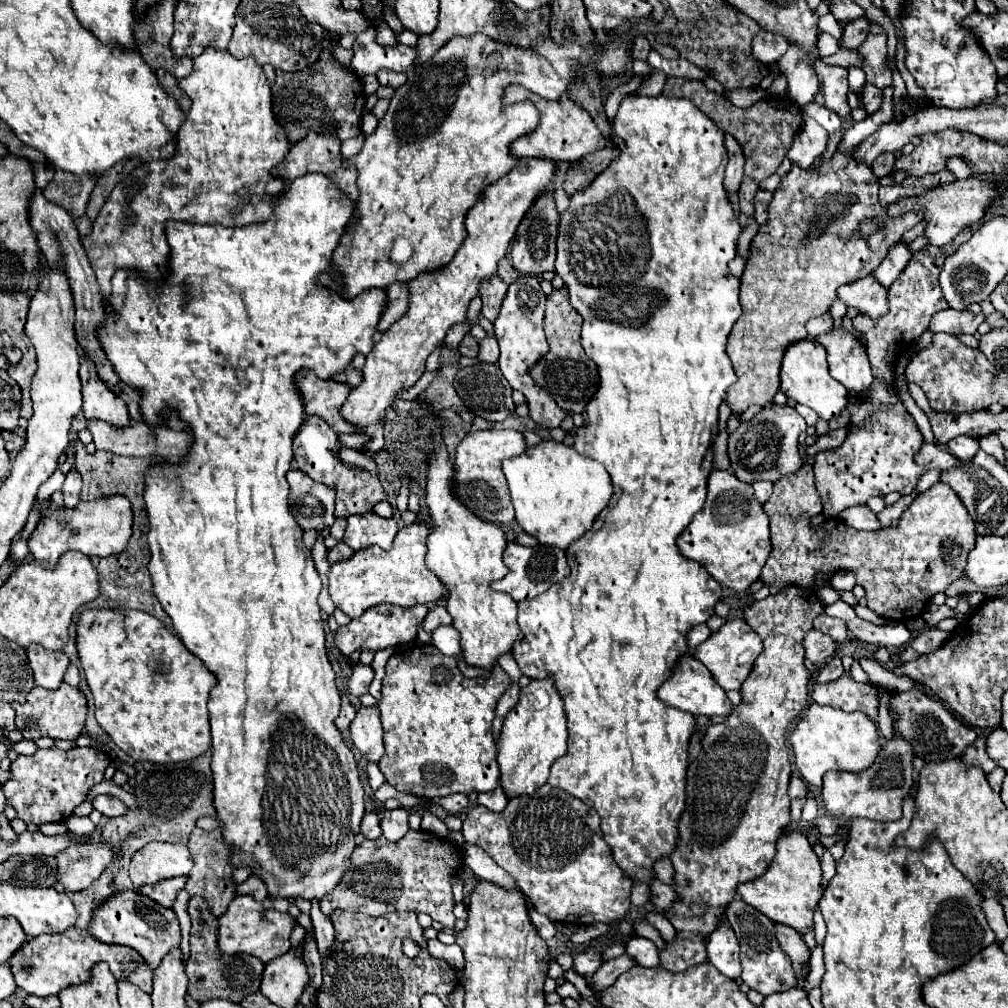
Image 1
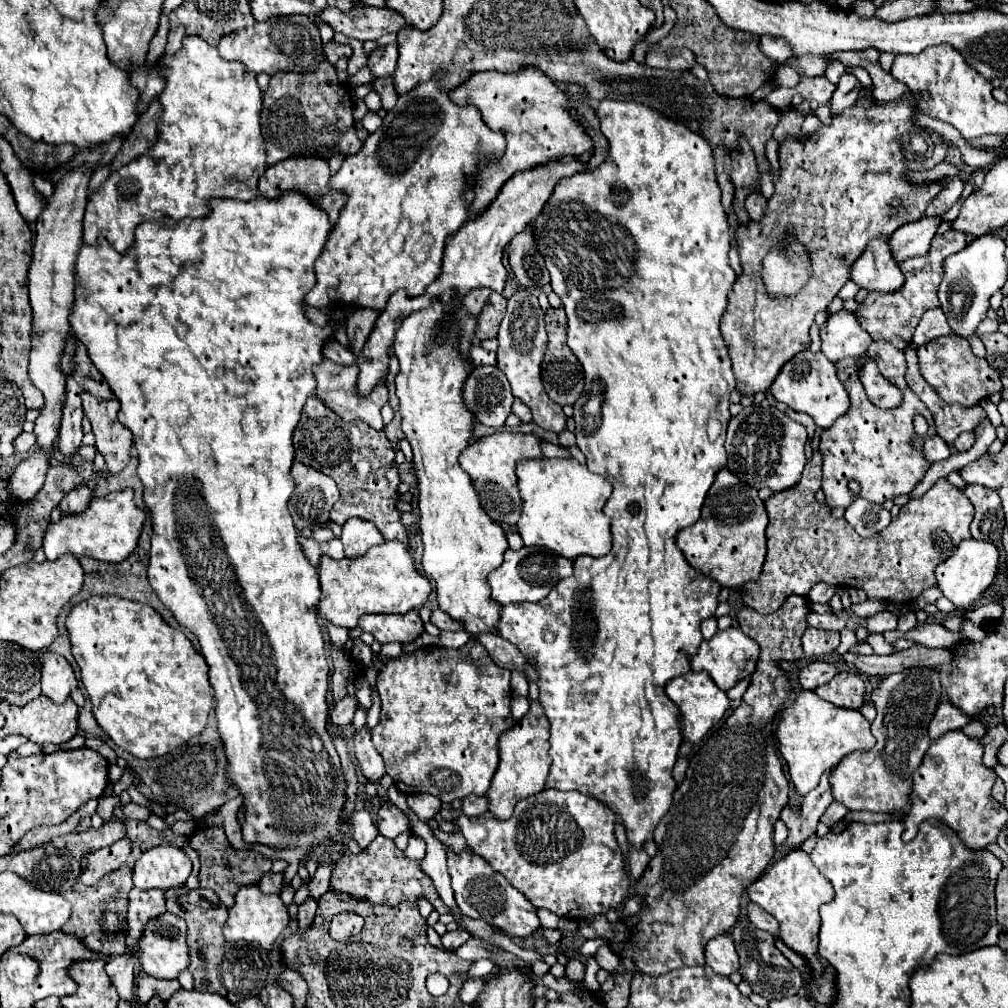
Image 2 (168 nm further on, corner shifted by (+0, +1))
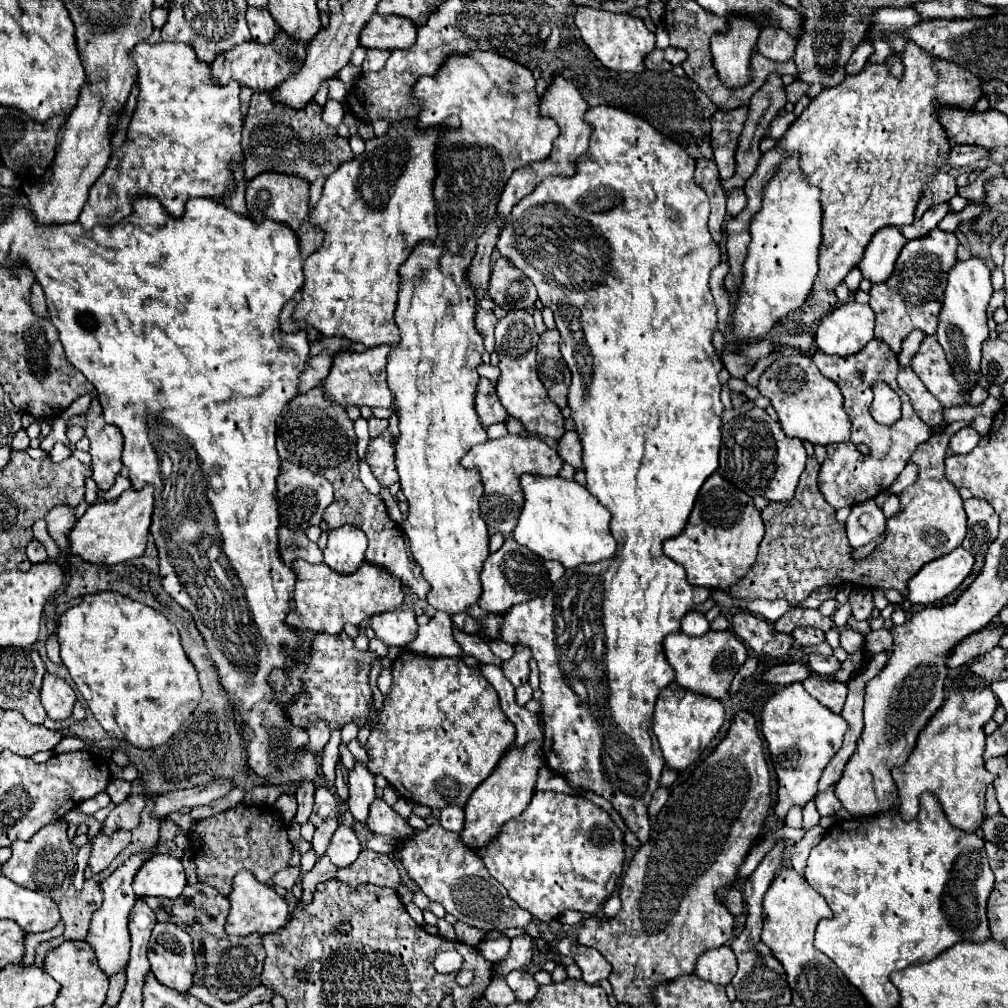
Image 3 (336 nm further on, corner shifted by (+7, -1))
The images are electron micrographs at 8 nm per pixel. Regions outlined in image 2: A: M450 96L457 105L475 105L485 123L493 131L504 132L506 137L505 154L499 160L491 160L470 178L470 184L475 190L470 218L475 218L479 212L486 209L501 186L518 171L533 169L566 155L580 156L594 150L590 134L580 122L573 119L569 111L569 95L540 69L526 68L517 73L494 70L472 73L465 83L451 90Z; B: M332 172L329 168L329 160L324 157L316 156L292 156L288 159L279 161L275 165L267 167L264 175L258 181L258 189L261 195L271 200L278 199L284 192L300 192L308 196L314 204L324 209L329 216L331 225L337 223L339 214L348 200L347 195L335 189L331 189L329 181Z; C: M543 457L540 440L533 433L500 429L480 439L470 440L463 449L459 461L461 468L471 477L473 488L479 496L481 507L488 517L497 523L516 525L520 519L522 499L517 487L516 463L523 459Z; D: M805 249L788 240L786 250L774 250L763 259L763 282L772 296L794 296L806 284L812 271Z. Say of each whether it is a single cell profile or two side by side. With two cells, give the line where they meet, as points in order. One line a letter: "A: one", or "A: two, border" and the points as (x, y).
A: one
B: one
C: one
D: one

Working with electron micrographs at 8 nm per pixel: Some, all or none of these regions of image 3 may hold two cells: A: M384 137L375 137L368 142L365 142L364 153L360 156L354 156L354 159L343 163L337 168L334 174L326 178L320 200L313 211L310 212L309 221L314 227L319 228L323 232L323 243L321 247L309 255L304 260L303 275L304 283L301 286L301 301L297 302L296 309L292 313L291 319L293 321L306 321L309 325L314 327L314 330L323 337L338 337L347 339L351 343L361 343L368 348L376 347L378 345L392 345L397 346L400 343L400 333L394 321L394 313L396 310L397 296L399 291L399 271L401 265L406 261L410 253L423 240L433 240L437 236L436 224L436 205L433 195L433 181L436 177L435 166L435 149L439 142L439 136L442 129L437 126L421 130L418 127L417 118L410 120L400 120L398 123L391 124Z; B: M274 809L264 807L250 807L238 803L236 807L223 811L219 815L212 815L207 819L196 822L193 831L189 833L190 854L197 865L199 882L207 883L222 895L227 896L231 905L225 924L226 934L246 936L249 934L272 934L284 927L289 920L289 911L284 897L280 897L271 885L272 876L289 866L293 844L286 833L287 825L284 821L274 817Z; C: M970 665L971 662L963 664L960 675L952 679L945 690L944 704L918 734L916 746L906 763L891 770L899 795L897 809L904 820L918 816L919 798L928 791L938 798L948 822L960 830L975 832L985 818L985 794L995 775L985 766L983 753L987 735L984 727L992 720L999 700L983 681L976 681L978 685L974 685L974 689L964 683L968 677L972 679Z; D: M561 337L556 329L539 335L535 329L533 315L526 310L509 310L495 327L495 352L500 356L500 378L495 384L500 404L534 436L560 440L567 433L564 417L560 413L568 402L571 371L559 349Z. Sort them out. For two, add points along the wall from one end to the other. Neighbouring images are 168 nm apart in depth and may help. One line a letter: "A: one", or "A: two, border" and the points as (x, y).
A: one
B: two, border (270, 884), (261, 882), (249, 870), (241, 869), (233, 877), (231, 890), (226, 895)
C: one
D: two, border (541, 335), (536, 345), (535, 361), (537, 375), (546, 389), (549, 398), (560, 408)

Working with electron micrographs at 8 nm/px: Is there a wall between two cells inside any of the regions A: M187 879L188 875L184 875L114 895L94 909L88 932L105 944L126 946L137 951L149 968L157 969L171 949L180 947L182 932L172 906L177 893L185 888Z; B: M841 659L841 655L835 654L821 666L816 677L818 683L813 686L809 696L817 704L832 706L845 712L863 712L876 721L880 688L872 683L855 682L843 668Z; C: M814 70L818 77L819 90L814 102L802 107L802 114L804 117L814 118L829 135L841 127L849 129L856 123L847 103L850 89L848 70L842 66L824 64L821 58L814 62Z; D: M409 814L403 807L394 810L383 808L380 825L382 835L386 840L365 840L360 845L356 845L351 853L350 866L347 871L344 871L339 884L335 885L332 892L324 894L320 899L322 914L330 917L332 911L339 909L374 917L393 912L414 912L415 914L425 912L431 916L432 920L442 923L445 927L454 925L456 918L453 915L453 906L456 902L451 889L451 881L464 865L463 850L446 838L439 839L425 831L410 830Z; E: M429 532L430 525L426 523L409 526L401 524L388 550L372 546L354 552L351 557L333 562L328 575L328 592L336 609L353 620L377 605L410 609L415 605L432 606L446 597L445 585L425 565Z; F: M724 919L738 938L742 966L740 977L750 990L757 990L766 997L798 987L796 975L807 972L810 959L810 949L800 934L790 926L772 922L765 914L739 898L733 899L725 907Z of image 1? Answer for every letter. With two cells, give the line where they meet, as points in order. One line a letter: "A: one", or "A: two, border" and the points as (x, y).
A: two, border (138, 889), (137, 892), (141, 896), (146, 896), (160, 905), (171, 909)
B: two, border (844, 669), (832, 681), (818, 683)
C: two, border (814, 102), (831, 109), (840, 118), (842, 126)
D: two, border (410, 830), (396, 841), (386, 840)
E: one
F: two, border (775, 922), (775, 940), (790, 960), (792, 969), (796, 974)

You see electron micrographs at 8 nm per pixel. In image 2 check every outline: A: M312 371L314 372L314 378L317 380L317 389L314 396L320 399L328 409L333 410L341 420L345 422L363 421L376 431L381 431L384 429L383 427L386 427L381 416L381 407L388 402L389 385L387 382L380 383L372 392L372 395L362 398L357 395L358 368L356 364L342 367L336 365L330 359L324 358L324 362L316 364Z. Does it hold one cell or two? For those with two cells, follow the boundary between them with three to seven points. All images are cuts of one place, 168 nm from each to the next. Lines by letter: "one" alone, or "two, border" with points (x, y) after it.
A: one

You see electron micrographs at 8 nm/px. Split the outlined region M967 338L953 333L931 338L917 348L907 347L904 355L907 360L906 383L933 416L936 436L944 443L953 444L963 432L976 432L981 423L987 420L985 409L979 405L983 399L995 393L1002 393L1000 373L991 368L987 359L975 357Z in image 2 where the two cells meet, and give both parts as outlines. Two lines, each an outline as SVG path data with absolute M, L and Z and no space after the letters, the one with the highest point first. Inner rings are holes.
M952 333L931 338L931 341L917 348L921 376L947 404L973 407L995 393L1002 393L1004 389L1000 373L996 373L995 369L991 368L987 359L975 357L969 346L967 338L958 337Z
M907 347L904 350L904 355L908 367L905 375L906 383L909 389L915 393L915 396L927 406L927 410L933 416L936 436L946 444L953 444L960 433L978 431L981 423L988 419L985 409L981 405L965 407L945 403L930 387L927 380L921 376L915 347Z

